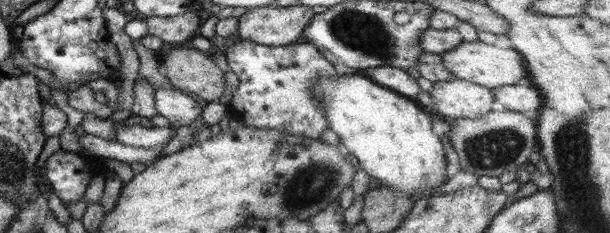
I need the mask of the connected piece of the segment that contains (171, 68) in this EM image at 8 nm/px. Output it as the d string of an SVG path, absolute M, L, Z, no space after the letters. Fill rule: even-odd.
M190 44L179 49L167 48L159 52L162 73L176 89L196 93L200 99L216 102L226 91L224 74L208 52Z

